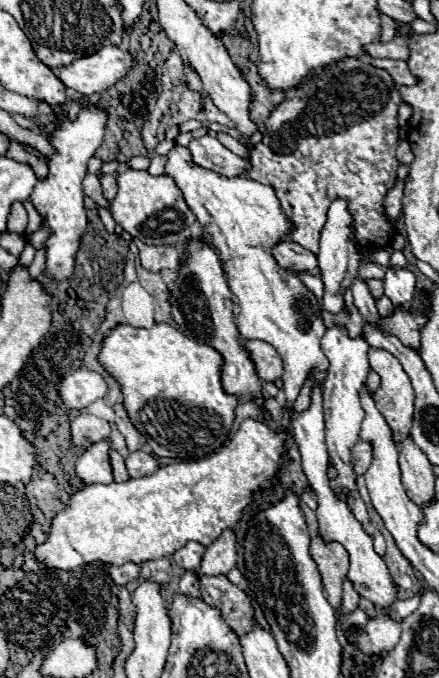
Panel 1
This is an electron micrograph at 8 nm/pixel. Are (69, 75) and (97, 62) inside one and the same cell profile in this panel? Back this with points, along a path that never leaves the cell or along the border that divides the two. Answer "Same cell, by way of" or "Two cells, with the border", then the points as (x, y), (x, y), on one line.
Same cell, by way of (79, 69)

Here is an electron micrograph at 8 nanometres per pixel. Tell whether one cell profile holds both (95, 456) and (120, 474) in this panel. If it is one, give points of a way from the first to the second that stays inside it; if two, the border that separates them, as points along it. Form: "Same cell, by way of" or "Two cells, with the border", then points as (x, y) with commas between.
Two cells, with the border (111, 449), (108, 455), (109, 462), (111, 462), (114, 481)

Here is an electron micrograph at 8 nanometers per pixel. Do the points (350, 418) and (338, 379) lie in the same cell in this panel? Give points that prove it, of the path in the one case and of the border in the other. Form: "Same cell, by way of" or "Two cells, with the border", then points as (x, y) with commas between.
Same cell, by way of (342, 391)

